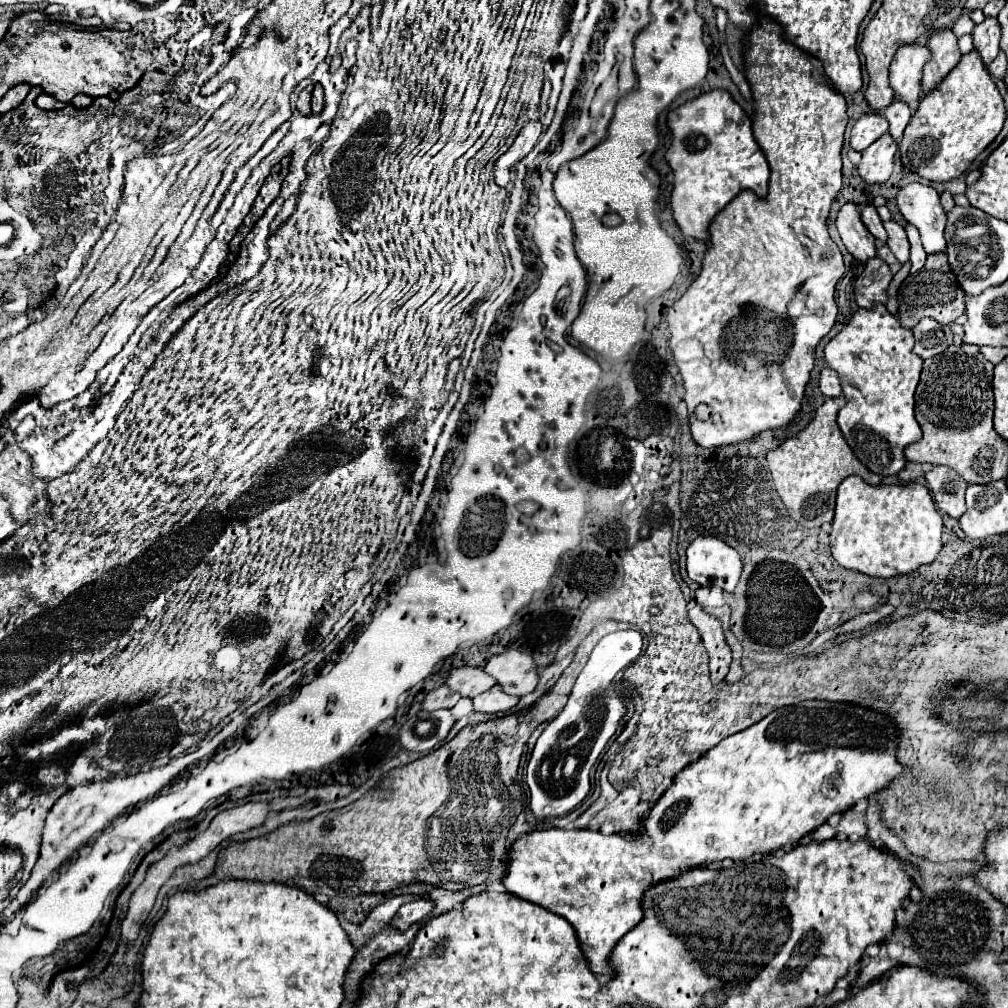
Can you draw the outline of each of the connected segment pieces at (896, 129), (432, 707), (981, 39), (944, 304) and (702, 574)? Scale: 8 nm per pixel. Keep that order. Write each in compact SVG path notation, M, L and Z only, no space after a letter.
M896 99L892 105L886 107L884 117L886 117L888 123L890 123L890 129L888 129L890 135L894 137L896 143L900 143L902 133L904 133L906 125L908 125L908 121L910 121L910 117L912 117L912 107L906 105L906 103L902 103L900 99Z
M446 685L430 691L426 697L424 697L424 703L422 703L422 709L424 711L436 711L436 709L452 709L456 703L458 703L460 695L458 693L452 693Z
M986 17L980 25L974 27L974 49L980 53L984 65L992 63L998 55L998 41L1000 41L1000 25L996 17Z
M934 253L928 255L926 265L918 271L912 273L904 279L904 283L900 285L898 291L898 319L902 323L902 327L906 329L914 329L914 325L918 325L918 321L922 317L932 317L942 325L948 325L952 321L956 321L960 315L964 315L966 311L966 293L962 293L962 289L958 289L958 281L954 271L950 269L950 263L946 261L946 253Z
M698 537L686 549L688 577L702 587L720 587L734 593L742 575L742 559L736 549L716 537Z

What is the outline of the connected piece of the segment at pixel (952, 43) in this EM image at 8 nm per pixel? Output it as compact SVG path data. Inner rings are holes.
M944 29L934 33L928 39L928 49L932 53L932 59L924 65L924 77L922 77L922 89L928 93L934 89L960 61L962 53L958 49L958 37L952 29Z

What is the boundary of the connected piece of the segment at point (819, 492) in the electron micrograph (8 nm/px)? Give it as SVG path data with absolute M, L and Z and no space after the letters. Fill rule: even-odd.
M844 397L826 399L822 407L818 407L812 423L800 431L796 437L786 439L778 449L772 449L766 457L776 491L786 505L790 517L802 527L820 527L822 523L830 523L834 517L836 505L836 489L848 475L858 475L866 483L878 485L880 477L870 473L852 453L842 431L836 425L836 415L844 407Z

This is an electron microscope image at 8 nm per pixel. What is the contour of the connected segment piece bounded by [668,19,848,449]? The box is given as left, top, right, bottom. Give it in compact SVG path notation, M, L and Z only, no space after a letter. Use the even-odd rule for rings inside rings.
M762 19L762 23L758 23L750 35L750 47L746 51L746 79L752 87L754 99L756 99L756 121L754 121L754 137L758 141L758 145L762 147L768 163L770 163L770 187L768 187L768 195L766 199L758 199L752 191L742 191L730 205L726 205L726 209L722 209L718 213L718 217L712 221L710 225L710 241L708 241L708 251L704 255L702 261L702 273L698 275L698 279L688 287L688 291L682 295L682 299L678 299L670 311L668 311L668 327L670 327L670 349L674 355L674 363L680 369L682 381L684 381L684 401L688 405L690 411L690 431L692 437L698 445L702 445L704 449L710 447L722 447L722 445L736 445L736 443L744 443L744 441L752 441L756 439L762 431L770 431L770 429L784 429L788 427L796 415L802 411L802 401L806 395L806 385L810 381L810 371L814 369L814 357L816 357L816 345L818 341L830 333L830 329L836 323L836 315L838 315L838 307L834 301L834 291L836 291L836 283L842 279L842 275L846 273L844 267L844 259L842 253L838 249L838 245L828 237L826 231L826 219L830 213L830 205L836 199L838 191L842 189L842 143L844 143L844 129L848 123L848 115L846 115L846 101L842 97L842 93L838 93L834 89L834 85L830 83L830 79L824 75L824 67L822 63L814 57L808 55L806 51L794 47L792 43L788 43L782 37L782 27L776 21L770 19ZM796 293L804 293L806 295L806 307L814 309L814 311L822 311L822 315L802 315L798 319L788 319L788 303L796 297ZM724 387L734 387L738 391L734 391L734 397L738 399L738 403L712 403L712 393L716 389L724 389ZM698 403L708 403L714 409L714 415L710 421L698 421L692 417L692 409Z

